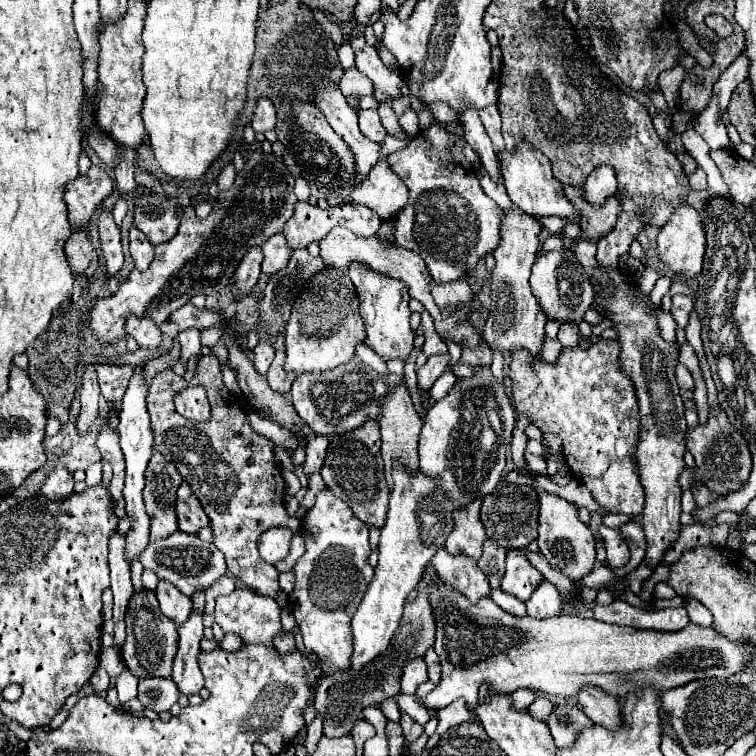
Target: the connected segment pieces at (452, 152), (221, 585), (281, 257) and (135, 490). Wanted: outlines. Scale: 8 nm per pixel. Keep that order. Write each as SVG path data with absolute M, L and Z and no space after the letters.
M433 122L411 144L387 158L391 170L409 188L405 208L395 216L395 240L419 254L437 284L459 280L469 274L481 256L499 244L501 208L483 192L479 178L463 154L465 140Z
M228 575L221 577L213 586L209 586L207 592L207 602L205 602L205 614L213 614L215 608L215 598L221 594L231 594L235 590L235 579Z
M277 234L273 240L267 240L263 246L263 262L261 262L261 272L265 274L275 274L281 268L287 266L287 260L291 256L289 248L285 248L285 236Z
M135 366L135 372L133 372L133 376L129 380L129 386L127 386L127 392L121 400L121 416L119 416L119 426L117 426L119 438L121 438L121 450L123 450L125 462L127 462L127 470L125 470L127 478L125 478L125 488L123 488L125 510L127 510L127 516L133 520L131 530L127 532L129 562L145 550L145 544L149 544L149 516L145 512L143 496L141 496L145 468L147 468L147 462L149 462L151 452L153 452L153 432L151 432L149 414L147 414L147 406L145 406L147 390L149 390L149 386L145 384L145 370L143 370L143 366Z

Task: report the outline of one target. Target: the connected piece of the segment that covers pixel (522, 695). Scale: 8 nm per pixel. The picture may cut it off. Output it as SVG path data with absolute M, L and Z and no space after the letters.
M521 688L513 692L513 702L515 708L529 708L529 704L533 704L533 700L537 698L537 690L529 690L529 688Z

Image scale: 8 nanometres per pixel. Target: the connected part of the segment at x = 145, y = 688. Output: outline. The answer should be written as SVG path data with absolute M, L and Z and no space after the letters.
M141 678L139 680L139 694L137 700L153 710L153 712L165 712L171 710L171 706L177 702L179 690L171 678Z

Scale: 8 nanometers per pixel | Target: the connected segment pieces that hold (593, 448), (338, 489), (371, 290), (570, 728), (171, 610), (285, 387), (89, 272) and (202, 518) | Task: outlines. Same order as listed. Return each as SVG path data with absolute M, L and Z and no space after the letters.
M599 340L591 348L565 348L559 358L549 364L539 356L531 356L525 348L511 352L509 376L513 380L513 404L519 414L527 414L529 420L541 432L553 432L563 440L563 456L573 476L583 482L593 498L609 512L627 514L643 512L643 486L637 474L635 450L639 440L639 408L633 392L633 382L623 376L619 368L619 344L615 340Z
M369 418L361 428L355 428L351 432L337 434L331 438L331 444L327 448L327 456L321 468L321 476L327 488L337 498L341 498L359 520L375 528L381 528L385 524L387 504L389 504L389 486L385 482L379 448L381 448L379 424L373 418Z
M361 262L349 264L349 278L353 280L359 296L359 308L361 308L361 316L367 332L365 344L371 350L375 350L381 358L407 360L415 340L415 330L411 330L411 324L409 324L409 318L411 318L409 288L401 280L393 280L385 274L379 274Z
M569 704L557 706L555 712L547 718L547 724L549 724L549 730L551 730L551 734L555 738L555 744L559 748L569 746L575 740L575 736L581 728L593 726L593 722L587 716L583 716L581 708L569 706Z
M159 580L155 594L157 594L157 600L159 600L161 612L165 616L169 616L175 624L183 624L189 618L189 612L193 610L193 604L173 584L169 584L165 580Z
M277 350L275 352L275 360L273 360L273 364L271 364L269 372L267 372L267 382L279 394L289 392L289 388L291 388L291 384L295 380L295 374L285 372L283 370L283 364L285 364L285 352L283 350Z
M79 228L69 236L65 244L65 253L73 272L87 278L94 277L98 267L98 255L85 228Z
M183 482L181 488L177 490L175 512L177 512L177 520L179 520L179 530L181 530L181 532L195 534L195 532L201 530L203 526L209 526L209 518L207 518L207 514L203 512L203 506L201 506L199 500L195 498L195 494L193 494L193 490L189 488L187 482Z

